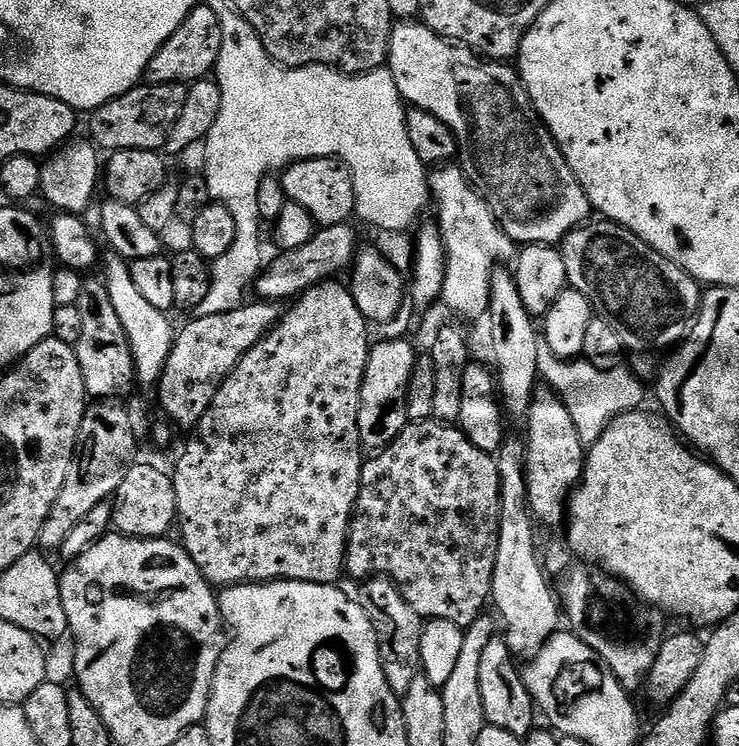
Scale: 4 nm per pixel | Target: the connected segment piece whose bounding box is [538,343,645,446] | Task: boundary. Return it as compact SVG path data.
M541 343L538 350L538 370L540 380L564 401L570 418L578 428L578 434L585 445L591 446L595 440L602 438L606 426L623 412L635 412L644 400L645 381L632 371L631 367L621 366L614 370L598 370L582 358L559 360L550 350L550 346Z

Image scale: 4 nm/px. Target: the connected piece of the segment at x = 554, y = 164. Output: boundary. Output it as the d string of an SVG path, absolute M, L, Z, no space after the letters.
M400 22L393 27L386 67L392 73L405 105L426 110L450 126L460 144L458 160L468 183L480 193L515 245L559 245L593 215L586 190L578 178L574 178L574 170L570 170L562 150L540 121L515 67L481 58L471 48L444 40L423 22Z

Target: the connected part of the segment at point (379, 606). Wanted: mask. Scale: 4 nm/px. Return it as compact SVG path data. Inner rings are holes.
M377 574L363 581L359 588L358 599L360 605L366 610L378 638L382 674L386 674L386 682L390 686L390 690L394 690L396 696L403 698L410 690L410 685L413 684L414 678L422 675L420 670L420 643L422 642L422 630L424 629L425 621L404 601L404 595L400 593L400 585L395 580L383 574Z

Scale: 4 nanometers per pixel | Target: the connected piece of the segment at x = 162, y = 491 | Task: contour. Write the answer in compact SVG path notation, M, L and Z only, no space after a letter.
M133 463L122 486L118 486L112 506L112 528L119 535L133 536L135 540L158 540L169 535L177 523L176 491L171 475L152 464Z

